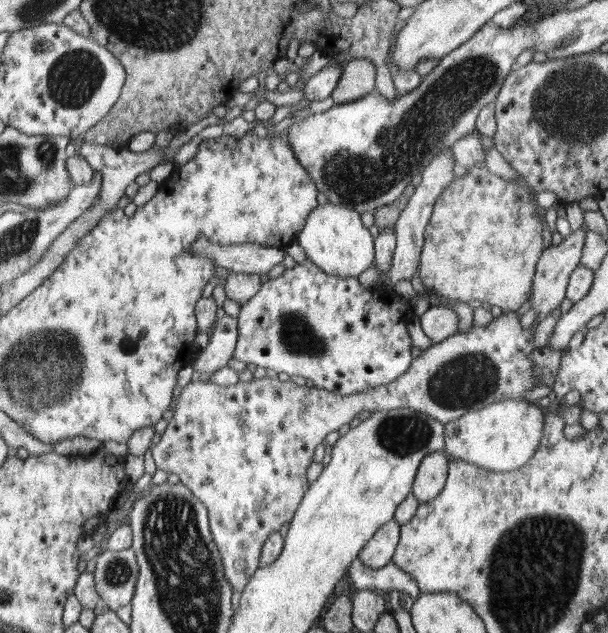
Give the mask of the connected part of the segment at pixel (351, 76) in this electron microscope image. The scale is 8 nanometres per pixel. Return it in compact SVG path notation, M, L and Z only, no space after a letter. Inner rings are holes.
M353 58L342 67L340 81L332 97L335 105L347 104L371 93L377 84L378 70L369 58Z

